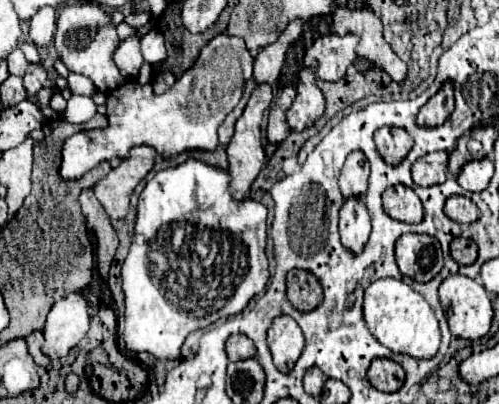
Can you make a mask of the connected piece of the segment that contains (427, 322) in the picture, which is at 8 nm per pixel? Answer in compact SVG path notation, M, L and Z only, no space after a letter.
M395 278L375 280L365 290L365 304L363 304L365 322L371 334L389 350L409 354L415 358L433 358L433 354L437 354L439 350L439 340L441 340L439 322L431 306L425 302L425 298L421 298L421 294L415 290L409 296L409 288L411 288L409 284Z

